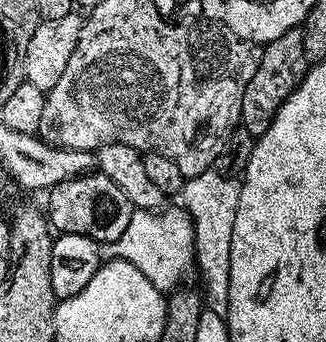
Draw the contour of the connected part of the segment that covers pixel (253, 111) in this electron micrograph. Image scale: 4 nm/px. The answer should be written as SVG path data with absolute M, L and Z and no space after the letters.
M301 27L288 29L288 33L280 33L276 41L265 44L261 48L262 56L256 65L256 73L252 73L252 81L248 81L248 89L244 89L242 102L243 127L252 136L259 136L266 132L268 125L276 117L280 105L302 84L308 70L308 60L304 53L304 33Z

